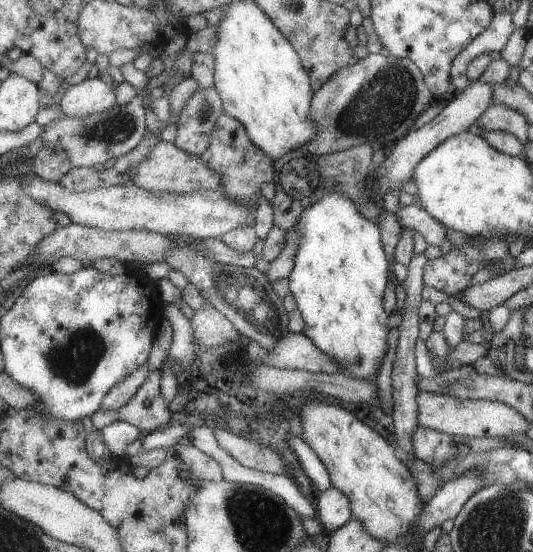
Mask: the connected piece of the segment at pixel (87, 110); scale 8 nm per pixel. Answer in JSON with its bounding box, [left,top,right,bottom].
[58,74,115,118]

